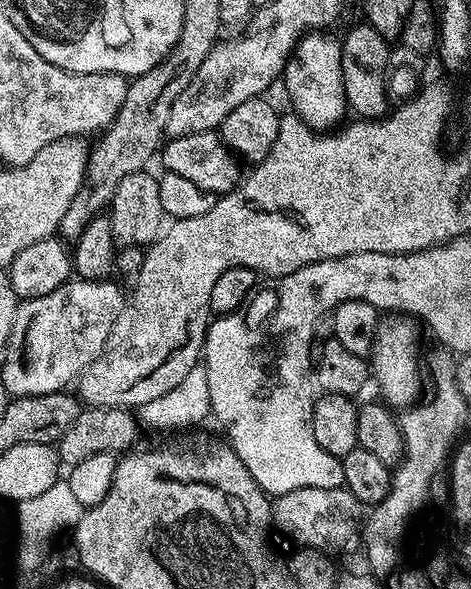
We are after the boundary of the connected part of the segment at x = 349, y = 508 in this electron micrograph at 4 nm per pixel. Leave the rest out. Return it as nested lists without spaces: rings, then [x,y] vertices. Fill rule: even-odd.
[[[345,486],[332,490],[288,490],[288,494],[273,497],[270,506],[273,527],[278,527],[294,546],[320,550],[327,554],[335,554],[334,552],[340,551],[353,536],[355,539],[359,535],[363,516],[363,505],[359,504],[357,498]]]

